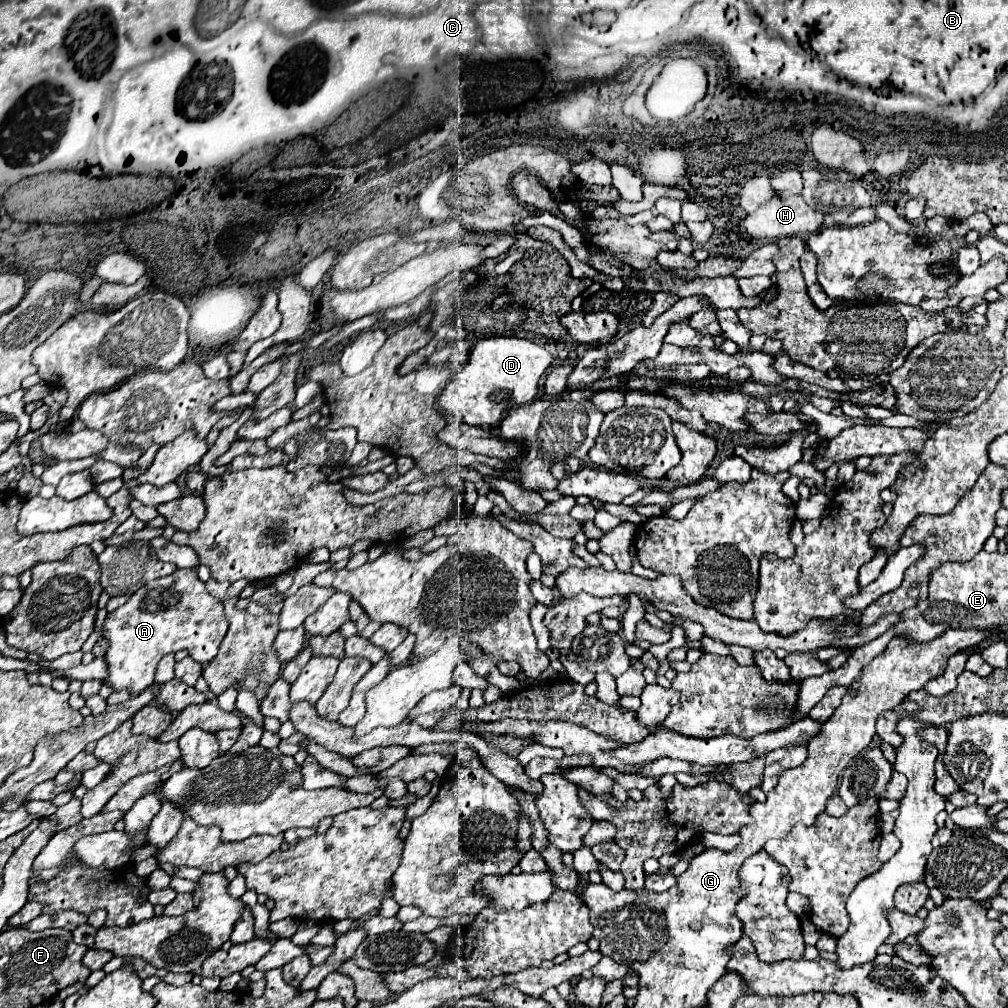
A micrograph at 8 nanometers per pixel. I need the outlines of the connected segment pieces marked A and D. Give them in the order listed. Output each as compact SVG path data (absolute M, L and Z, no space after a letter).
M195 568L175 570L165 578L151 580L105 618L103 636L111 644L105 654L109 664L107 684L115 690L129 688L133 696L137 696L153 684L159 660L177 650L191 652L195 662L209 662L215 658L219 644L227 634L227 626L229 622L223 614L223 604L205 590Z
M497 336L477 340L471 350L469 362L461 372L445 386L439 396L439 406L445 412L451 412L459 420L471 426L493 426L501 422L511 406L521 406L531 402L539 392L539 380L551 366L551 354L531 340L515 336Z

